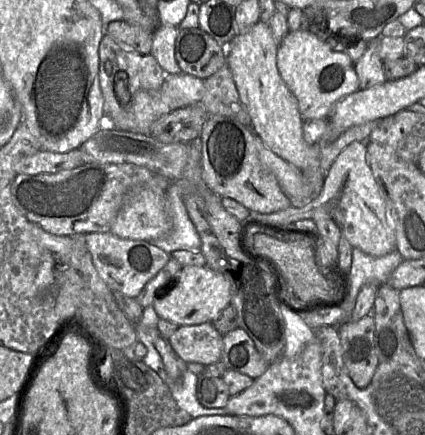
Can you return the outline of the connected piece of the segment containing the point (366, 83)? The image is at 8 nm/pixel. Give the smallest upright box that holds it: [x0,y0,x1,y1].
[355,37,387,89]

